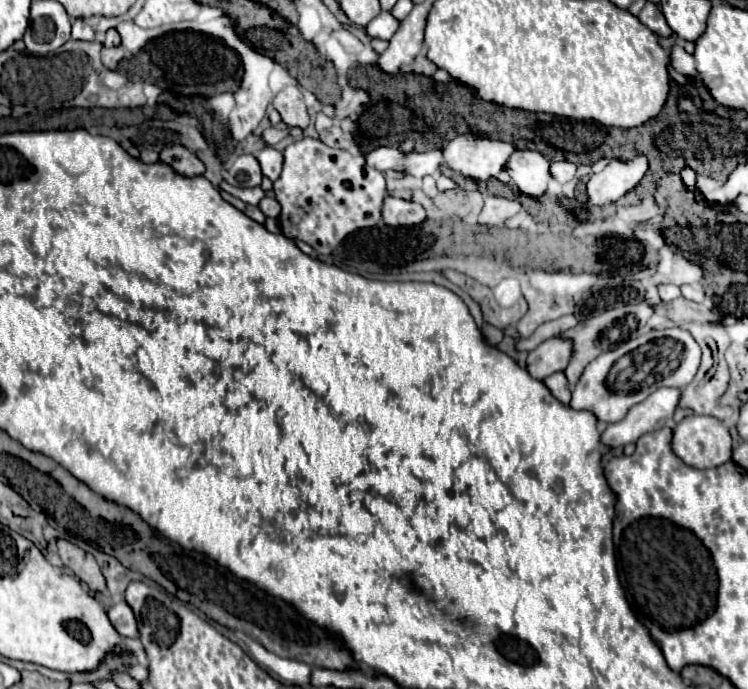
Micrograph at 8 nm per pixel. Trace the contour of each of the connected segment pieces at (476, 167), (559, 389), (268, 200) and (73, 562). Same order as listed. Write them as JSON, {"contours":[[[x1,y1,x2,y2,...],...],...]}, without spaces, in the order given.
{"contours":[[[457,135,443,149,443,163,475,181,487,181,505,169,513,145,491,139,475,139,471,135]],[[553,373,553,375,549,375,543,383,547,385,547,389,551,391,551,395,553,395,557,401,561,401,563,405,569,403,571,391,567,389,567,377,565,377,565,373]],[[263,197,263,199,259,201,259,207,261,207,261,211,263,211,267,217,277,217,277,215,281,213,281,207,277,205,277,201,275,201,273,197]],[[59,539,57,547,59,547,59,557,63,559,65,567,69,567,89,589,105,591,105,579,91,553,85,553,83,549,79,549,77,545,65,539]]]}

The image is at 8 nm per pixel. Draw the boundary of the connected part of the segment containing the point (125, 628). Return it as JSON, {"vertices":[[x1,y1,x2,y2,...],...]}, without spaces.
{"vertices":[[125,601,107,609,107,617,121,637,129,637,129,639,137,637,137,621,135,621,133,611,129,609,129,605]]}

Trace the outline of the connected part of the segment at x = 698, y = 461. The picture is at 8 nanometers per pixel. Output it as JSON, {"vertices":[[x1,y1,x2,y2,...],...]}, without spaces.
{"vertices":[[689,415,675,425,673,453,695,469,709,469,731,459,729,429,715,417]]}

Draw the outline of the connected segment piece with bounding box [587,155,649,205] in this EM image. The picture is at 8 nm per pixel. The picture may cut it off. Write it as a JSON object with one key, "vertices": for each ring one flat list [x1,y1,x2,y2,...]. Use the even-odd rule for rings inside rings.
{"vertices":[[637,155,631,163,613,161,601,173,593,175,587,183,589,203,607,205,631,191,645,175,649,161,645,155]]}

